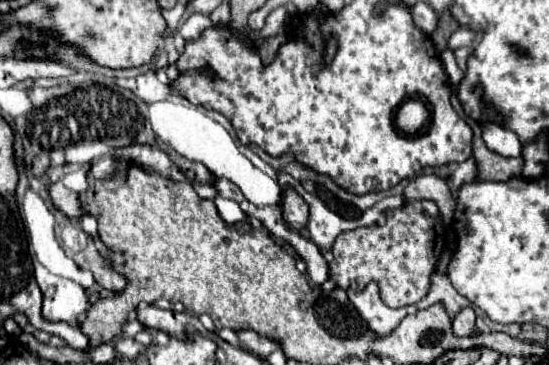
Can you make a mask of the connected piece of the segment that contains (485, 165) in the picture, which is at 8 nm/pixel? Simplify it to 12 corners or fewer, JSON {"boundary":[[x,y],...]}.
{"boundary":[[454,111],[472,127],[476,181],[510,181],[522,173],[522,157],[502,157],[490,151],[480,125]]}

